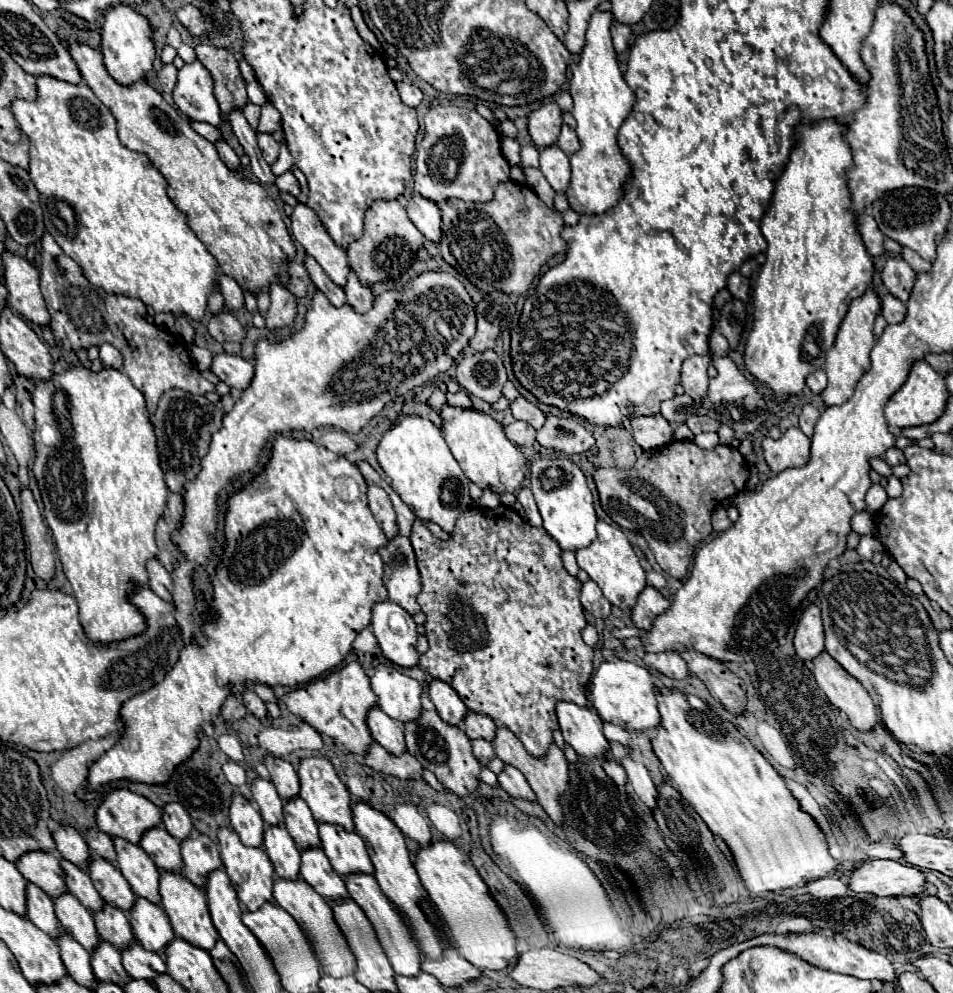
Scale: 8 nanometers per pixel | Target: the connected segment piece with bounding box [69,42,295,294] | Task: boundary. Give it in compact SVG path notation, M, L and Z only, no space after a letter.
M69 42L69 52L89 88L115 116L121 144L145 154L159 170L167 182L167 196L185 214L187 224L215 256L223 274L235 278L243 290L247 288L255 294L273 282L285 284L283 264L295 256L295 244L279 206L267 190L255 182L239 180L221 162L217 148L191 130L189 120L177 114L145 80L131 86L115 82L103 64L101 52L87 44Z

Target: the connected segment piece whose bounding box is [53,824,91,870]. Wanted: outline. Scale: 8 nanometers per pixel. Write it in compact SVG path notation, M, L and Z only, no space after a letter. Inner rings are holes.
M67 824L55 826L53 840L55 840L57 852L61 856L67 856L67 860L71 860L73 864L79 864L79 868L83 868L83 870L87 868L87 860L91 856L91 850L73 826L67 826Z

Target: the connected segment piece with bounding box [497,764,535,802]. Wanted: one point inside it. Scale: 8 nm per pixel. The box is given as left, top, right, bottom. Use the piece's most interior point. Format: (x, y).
(510, 779)

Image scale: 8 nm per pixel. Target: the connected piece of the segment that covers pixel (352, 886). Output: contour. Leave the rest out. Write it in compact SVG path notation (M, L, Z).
M351 872L351 874L343 876L343 880L345 880L345 886L349 890L349 896L361 906L361 910L365 912L365 916L373 924L373 928L377 932L377 938L379 938L379 942L381 942L381 946L383 946L383 950L385 950L385 954L387 954L387 958L391 962L391 968L397 974L415 976L421 970L421 952L419 952L419 946L413 940L411 930L407 928L407 924L401 920L401 914L397 912L397 908L379 890L377 880L371 874L363 874L363 872Z

